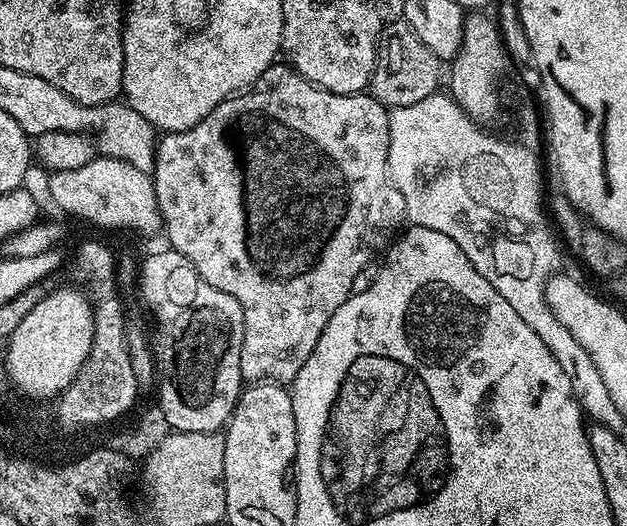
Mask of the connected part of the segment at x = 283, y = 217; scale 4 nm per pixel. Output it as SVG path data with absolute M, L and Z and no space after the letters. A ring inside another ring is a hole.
M274 63L270 65L267 71L263 71L263 75L259 75L257 82L249 86L248 89L229 97L223 103L219 103L219 107L215 107L215 111L211 111L211 115L204 117L195 127L191 127L187 131L179 131L178 133L166 133L158 140L157 160L154 164L151 176L153 178L153 186L155 187L155 195L157 196L157 206L161 212L164 236L169 236L168 244L171 248L175 251L179 251L179 255L186 257L195 267L195 271L199 271L199 275L203 279L207 279L207 283L211 283L211 287L215 287L219 291L227 291L237 300L239 307L243 307L241 376L246 382L292 383L297 378L297 372L301 370L303 363L307 363L311 351L315 351L315 343L319 343L319 335L323 335L323 327L331 319L331 315L335 315L335 311L339 311L339 307L342 303L352 294L352 284L355 275L363 270L363 267L367 267L367 265L377 257L375 256L376 253L379 252L378 254L380 254L382 250L394 240L398 230L402 228L401 221L404 222L406 220L403 195L399 195L399 191L393 185L393 180L389 178L389 165L387 163L387 151L389 150L389 115L390 110L386 108L386 106L380 105L368 92L352 93L351 95L332 93L326 89L321 89L317 85L312 85L307 79L303 79L303 75L299 75L293 69L292 65L288 63Z

